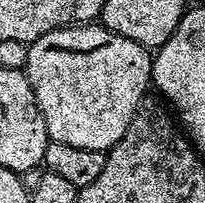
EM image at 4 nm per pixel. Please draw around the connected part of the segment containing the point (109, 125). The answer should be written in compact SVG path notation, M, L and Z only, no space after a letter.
M96 22L56 27L51 29L51 33L43 33L43 37L28 44L28 48L23 70L35 93L39 113L43 113L50 140L63 145L75 145L75 149L108 152L121 140L123 133L127 133L135 113L146 98L145 90L150 90L153 77L150 48L139 45L139 41L131 41L131 37L111 33L111 29Z

